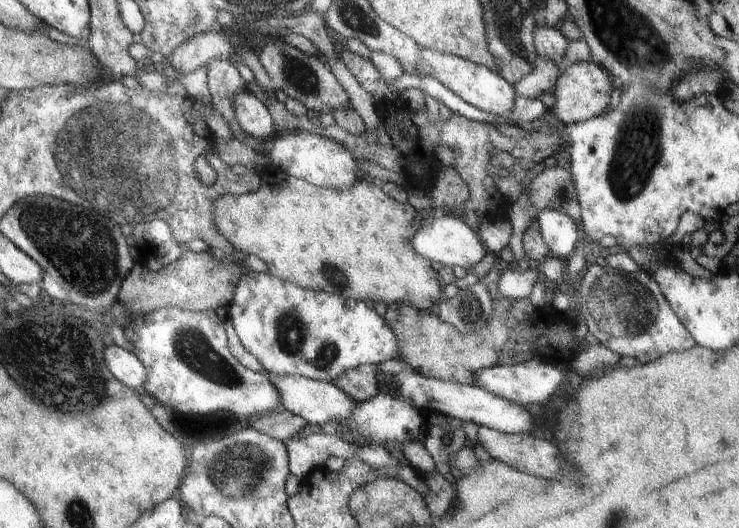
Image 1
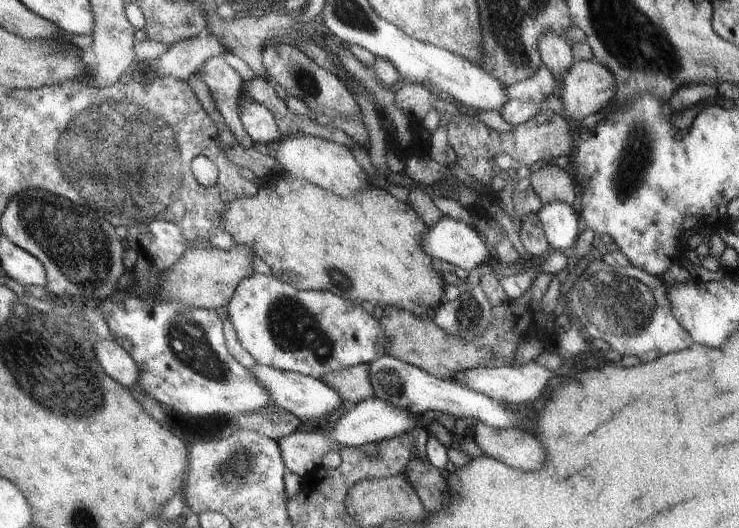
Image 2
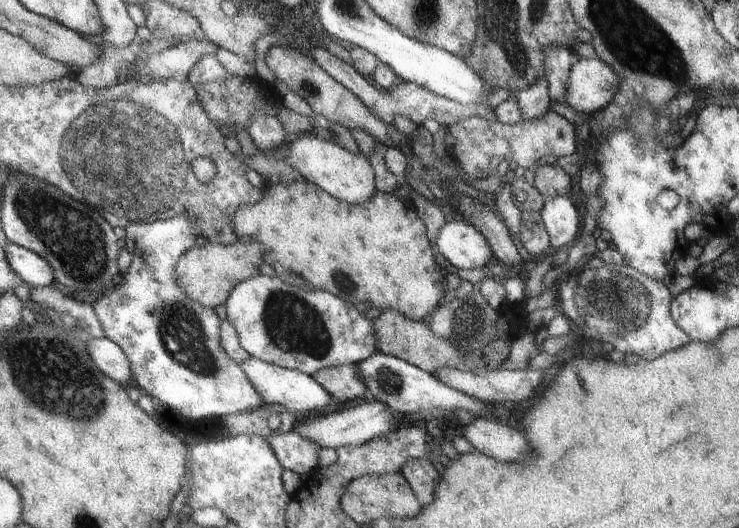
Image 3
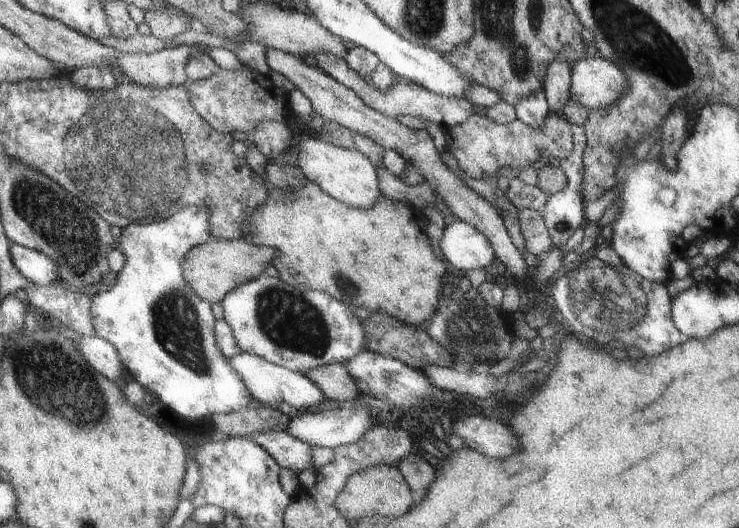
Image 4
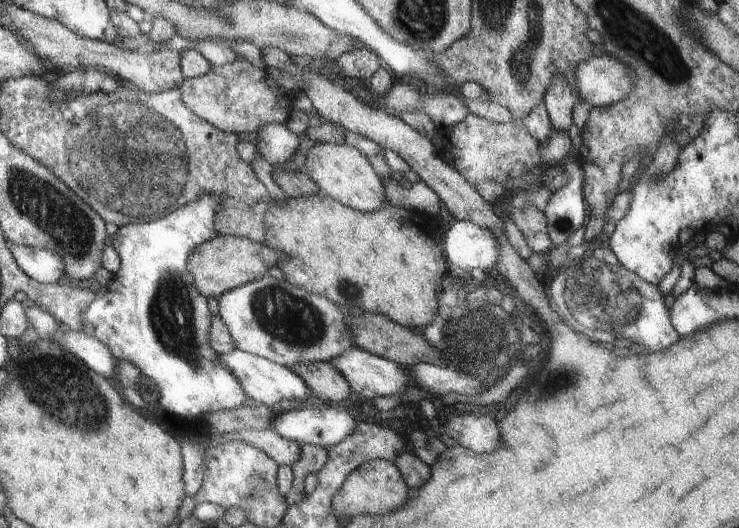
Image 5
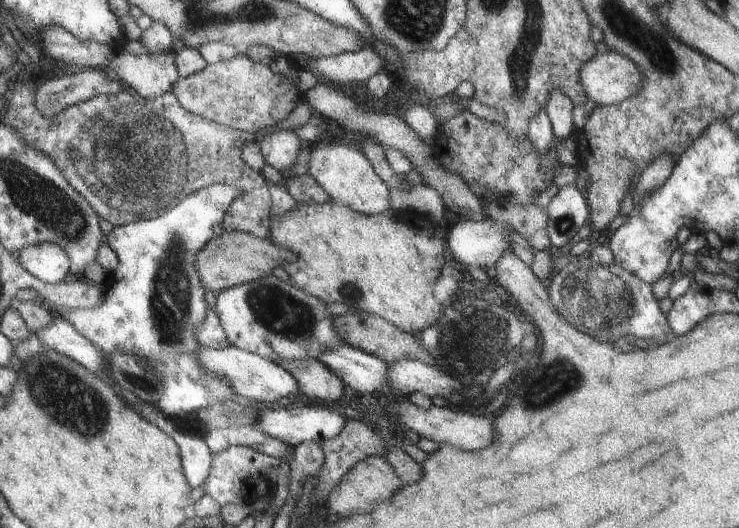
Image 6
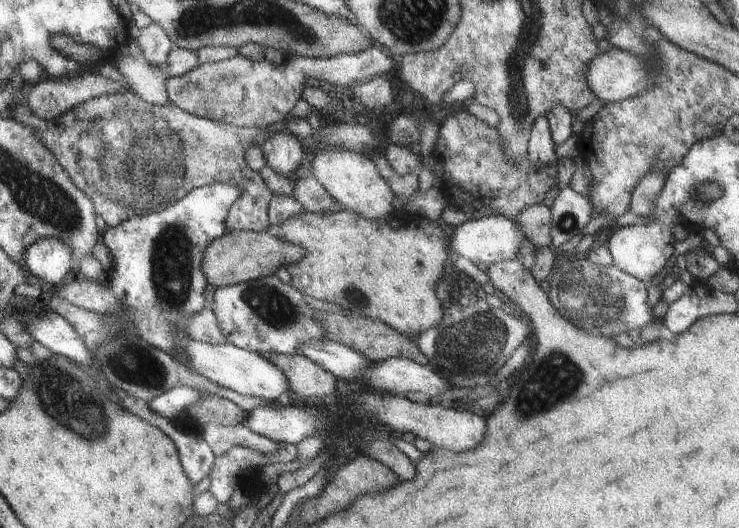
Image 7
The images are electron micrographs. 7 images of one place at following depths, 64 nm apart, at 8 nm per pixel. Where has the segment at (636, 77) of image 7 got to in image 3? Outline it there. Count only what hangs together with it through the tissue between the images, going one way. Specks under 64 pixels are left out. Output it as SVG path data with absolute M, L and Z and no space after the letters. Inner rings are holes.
M575 58L567 78L563 104L579 114L593 116L599 110L605 110L617 92L619 78L609 64L603 60Z

